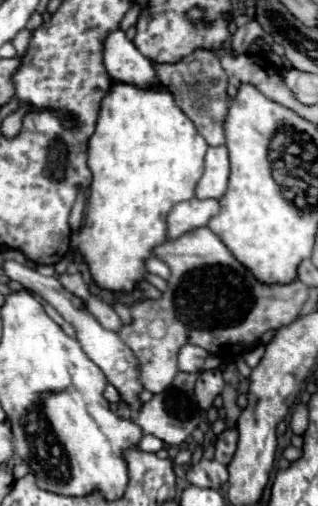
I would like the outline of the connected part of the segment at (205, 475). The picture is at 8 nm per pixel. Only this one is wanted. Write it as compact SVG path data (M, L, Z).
M200 459L194 465L186 465L186 479L196 487L214 487L220 489L228 481L228 471L216 459Z

